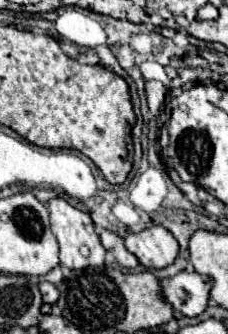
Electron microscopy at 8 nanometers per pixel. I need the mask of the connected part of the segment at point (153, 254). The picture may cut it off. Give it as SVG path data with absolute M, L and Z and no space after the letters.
M154 225L150 229L142 229L126 237L126 249L134 253L146 269L160 269L174 263L178 257L178 241L176 237L160 227Z

